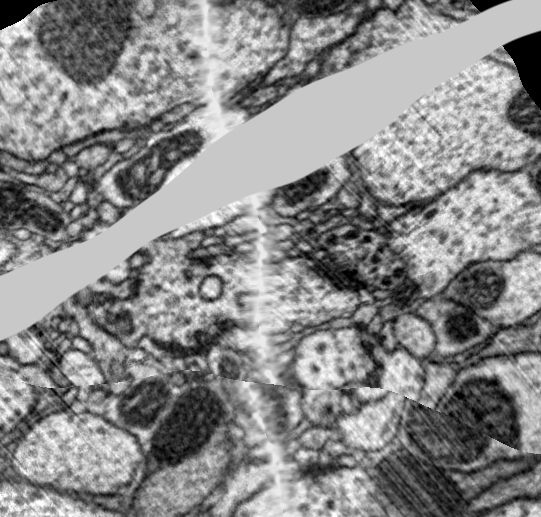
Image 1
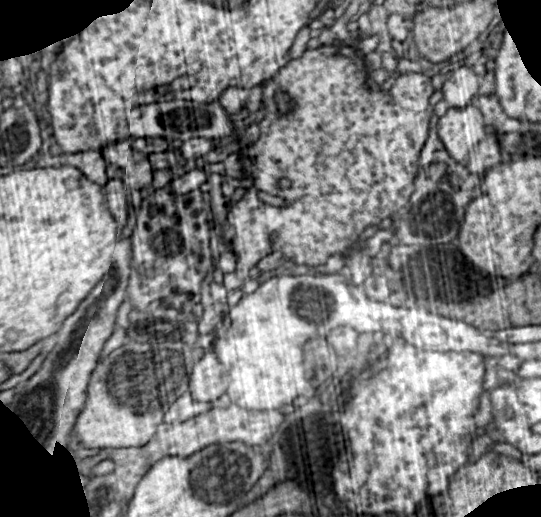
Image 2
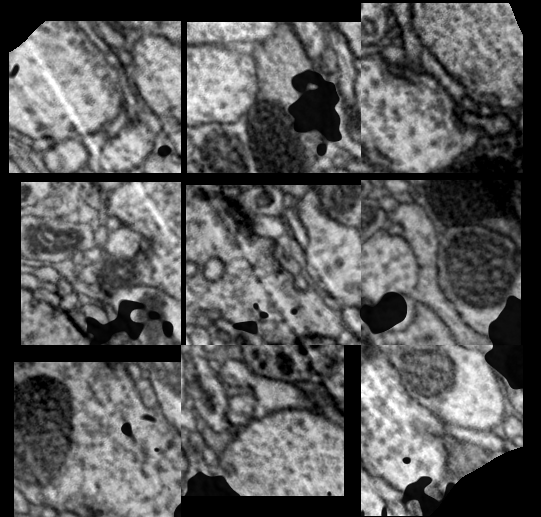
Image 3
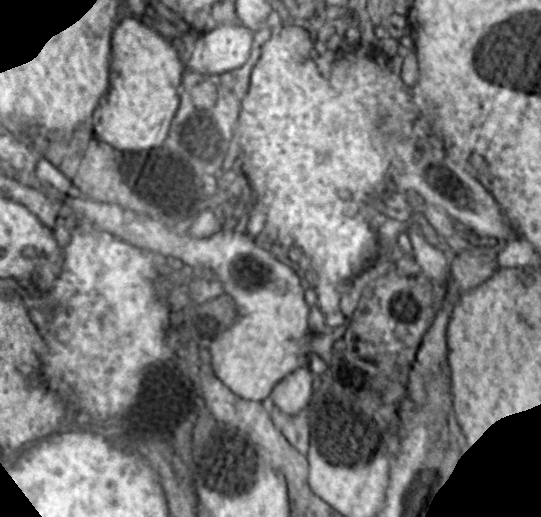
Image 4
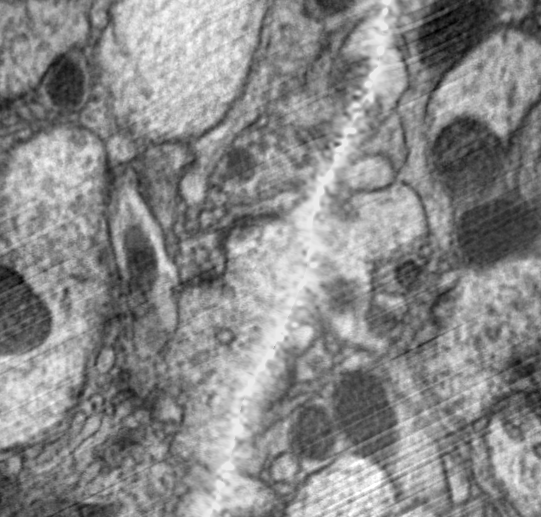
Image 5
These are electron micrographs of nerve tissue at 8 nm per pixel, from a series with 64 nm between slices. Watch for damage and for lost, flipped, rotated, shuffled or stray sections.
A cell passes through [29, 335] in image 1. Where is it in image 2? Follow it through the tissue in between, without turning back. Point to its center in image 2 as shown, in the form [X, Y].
[461, 86]

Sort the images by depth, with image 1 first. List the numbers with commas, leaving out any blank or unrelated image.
1, 3, 5, 4, 2

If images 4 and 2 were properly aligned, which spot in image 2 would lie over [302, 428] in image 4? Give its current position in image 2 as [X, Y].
[181, 401]

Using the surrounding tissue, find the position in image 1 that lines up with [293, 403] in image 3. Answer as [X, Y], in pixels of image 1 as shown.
[385, 208]

